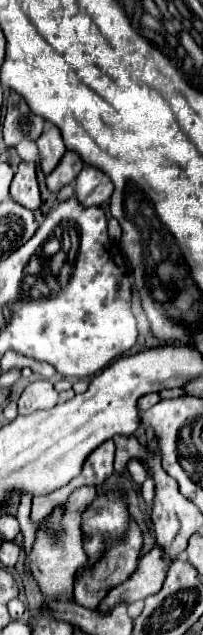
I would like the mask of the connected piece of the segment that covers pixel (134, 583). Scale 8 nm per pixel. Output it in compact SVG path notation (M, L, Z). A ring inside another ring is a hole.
M159 546L153 548L147 552L147 556L143 556L143 560L139 560L139 568L133 572L133 576L111 588L111 592L107 592L97 608L111 608L111 604L119 604L119 600L127 600L127 604L131 604L157 594L163 586L169 564L171 560L163 560Z

